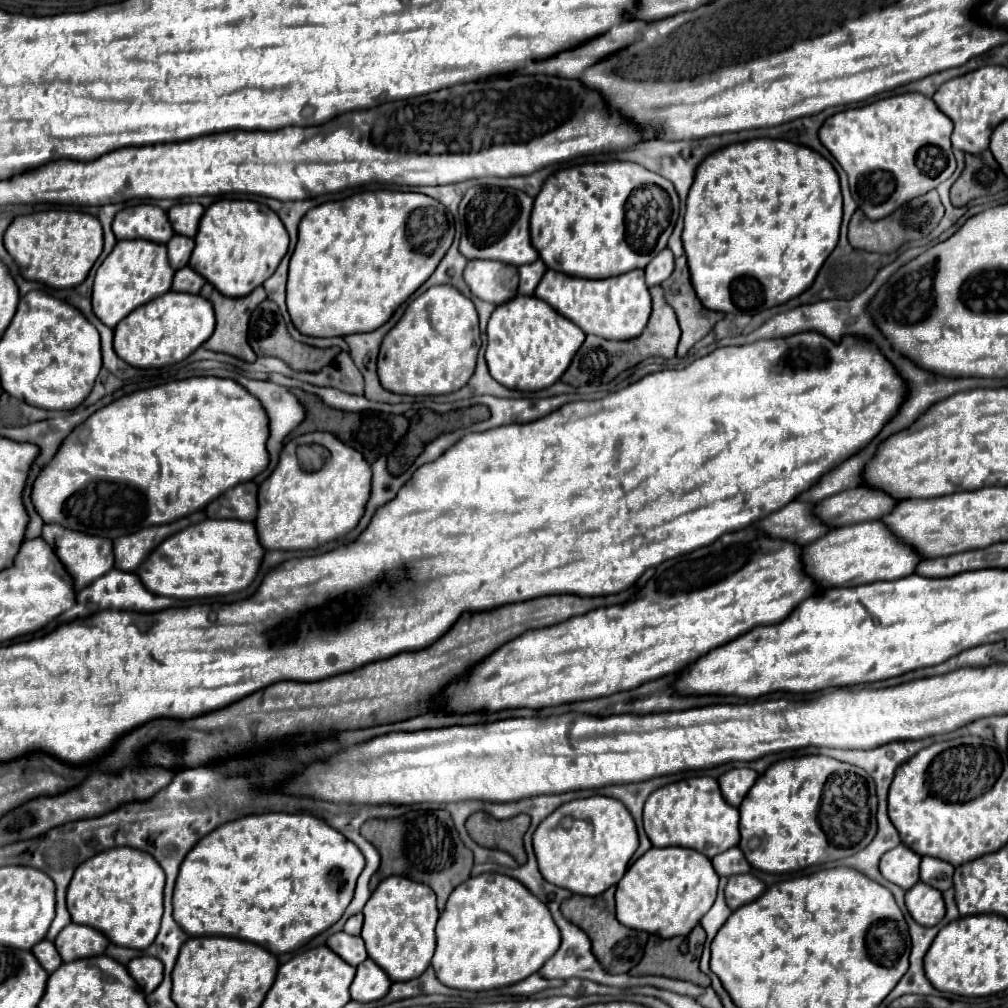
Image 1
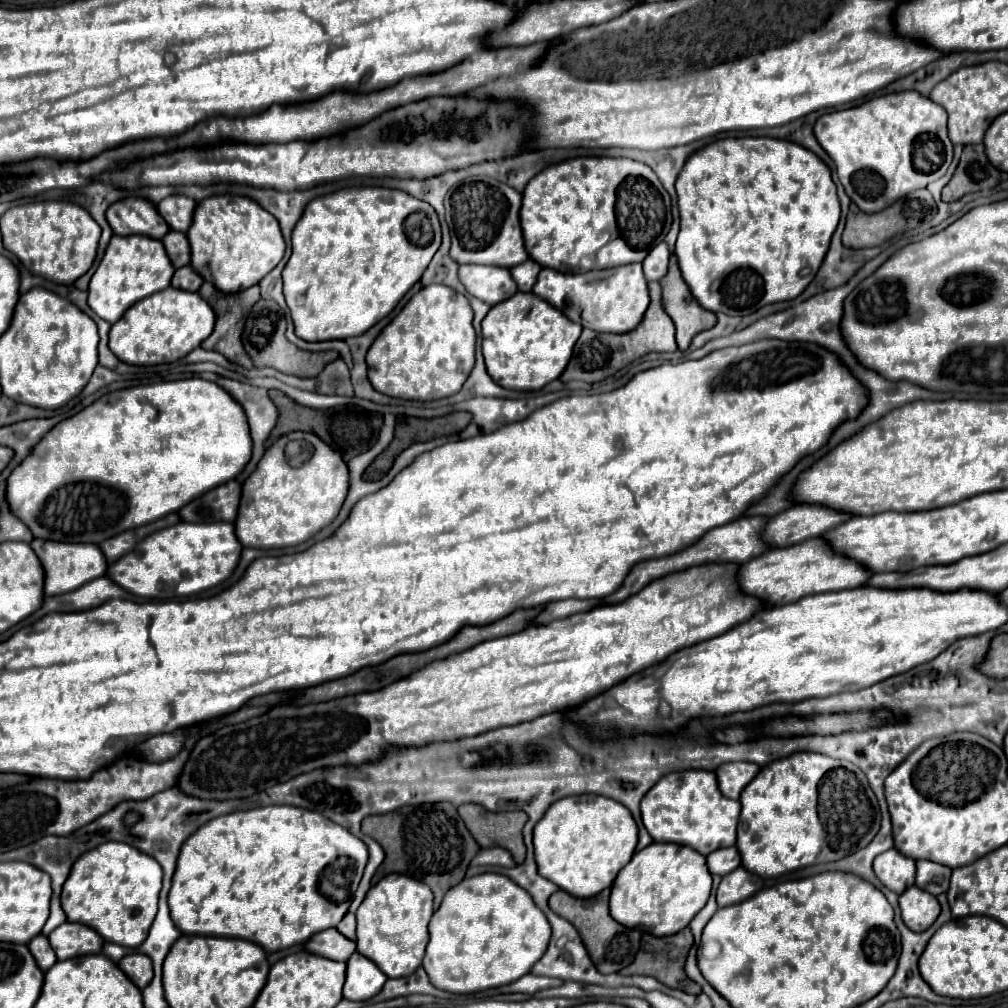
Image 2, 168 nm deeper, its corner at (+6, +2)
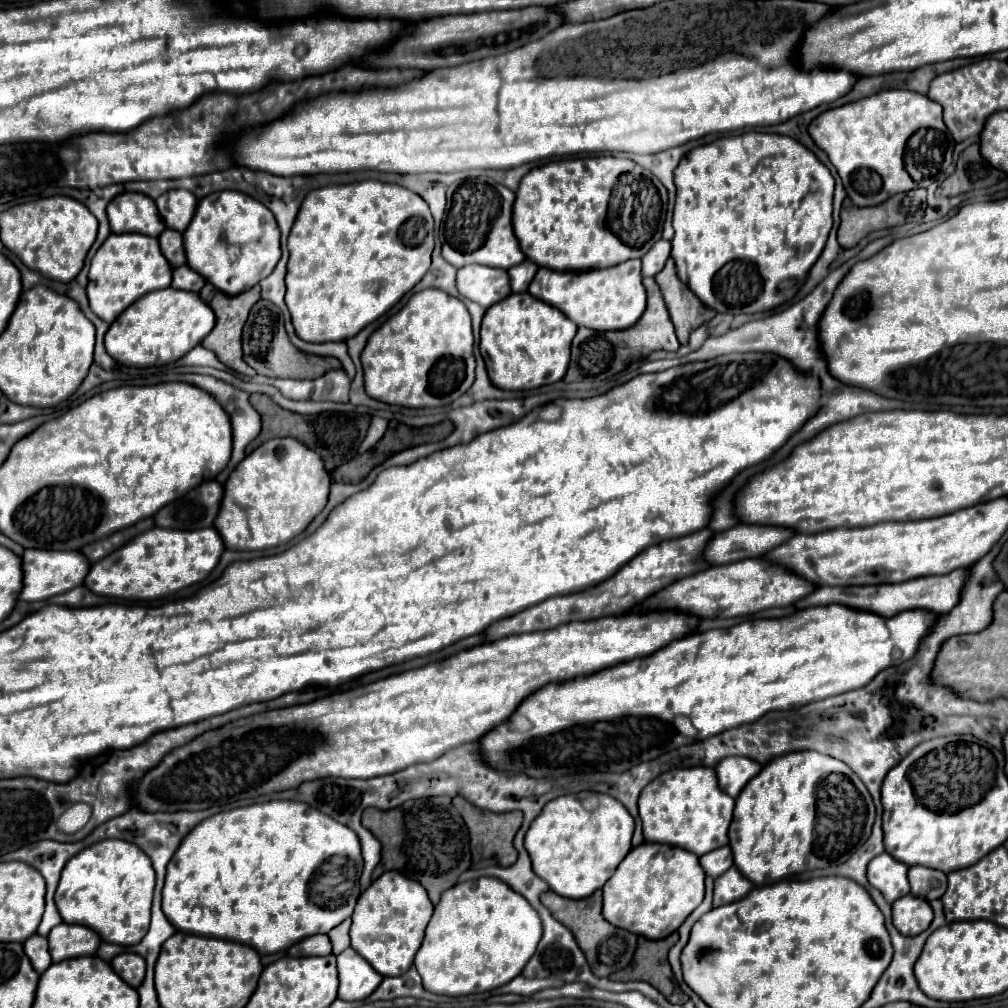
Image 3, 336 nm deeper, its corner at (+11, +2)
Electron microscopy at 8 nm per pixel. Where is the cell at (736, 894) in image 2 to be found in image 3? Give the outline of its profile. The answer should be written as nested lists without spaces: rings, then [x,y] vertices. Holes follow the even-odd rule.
[[[732,866],[728,872],[724,872],[722,876],[716,878],[714,906],[724,906],[730,902],[742,900],[752,888],[754,888],[754,884],[746,876],[742,876],[736,866]]]

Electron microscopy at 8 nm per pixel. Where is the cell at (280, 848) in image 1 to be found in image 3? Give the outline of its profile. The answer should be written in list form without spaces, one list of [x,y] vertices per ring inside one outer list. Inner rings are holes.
[[[276,800],[276,802],[264,802],[264,804],[254,804],[254,806],[244,806],[228,812],[220,812],[210,816],[208,820],[202,820],[180,844],[176,850],[176,856],[168,862],[168,872],[166,872],[166,884],[162,890],[162,910],[168,916],[170,924],[186,934],[198,934],[198,936],[208,936],[208,938],[222,938],[222,940],[232,940],[240,944],[248,944],[256,948],[260,954],[274,954],[274,952],[284,952],[292,944],[314,936],[314,934],[328,934],[334,926],[338,926],[344,918],[350,918],[356,900],[360,896],[360,868],[362,868],[362,856],[360,856],[360,840],[356,832],[346,828],[344,824],[332,820],[330,816],[322,814],[316,808],[308,808],[308,804],[292,802],[292,800]]]

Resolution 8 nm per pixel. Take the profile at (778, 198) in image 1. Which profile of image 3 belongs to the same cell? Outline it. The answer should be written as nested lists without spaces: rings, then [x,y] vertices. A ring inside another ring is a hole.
[[[750,132],[734,138],[722,138],[714,144],[698,146],[680,164],[676,166],[674,172],[674,184],[676,184],[676,206],[674,206],[674,230],[676,236],[672,240],[672,258],[676,262],[678,276],[688,288],[712,310],[722,312],[722,314],[754,314],[754,312],[764,312],[770,308],[780,306],[786,298],[782,292],[778,292],[778,284],[788,278],[798,278],[798,282],[804,282],[812,264],[818,260],[822,254],[822,248],[826,244],[826,238],[832,230],[832,194],[834,194],[834,178],[830,170],[818,162],[818,158],[798,144],[796,140],[780,134],[760,134],[760,132]]]

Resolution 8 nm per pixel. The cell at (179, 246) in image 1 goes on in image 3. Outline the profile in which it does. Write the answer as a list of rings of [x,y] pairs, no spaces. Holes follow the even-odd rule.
[[[166,228],[166,230],[158,236],[158,242],[160,242],[160,250],[164,252],[164,256],[166,256],[166,260],[170,262],[172,268],[178,268],[178,266],[186,264],[184,246],[182,246],[182,234],[180,234],[180,232]]]

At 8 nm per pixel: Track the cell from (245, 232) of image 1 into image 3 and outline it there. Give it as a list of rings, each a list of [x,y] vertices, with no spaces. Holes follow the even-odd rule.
[[[222,190],[208,194],[198,202],[196,214],[190,222],[190,226],[184,230],[184,250],[188,258],[188,266],[196,268],[200,276],[204,276],[210,284],[220,288],[222,292],[236,296],[252,286],[256,286],[260,280],[264,280],[274,266],[280,260],[280,230],[276,228],[276,218],[264,204],[258,200],[252,200],[252,196],[244,196],[236,190]]]

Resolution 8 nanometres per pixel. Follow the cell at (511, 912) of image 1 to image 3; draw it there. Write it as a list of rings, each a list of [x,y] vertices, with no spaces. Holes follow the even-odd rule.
[[[498,878],[458,882],[436,904],[414,966],[424,980],[424,988],[434,994],[486,992],[516,978],[536,952],[540,938],[538,912],[508,884]]]

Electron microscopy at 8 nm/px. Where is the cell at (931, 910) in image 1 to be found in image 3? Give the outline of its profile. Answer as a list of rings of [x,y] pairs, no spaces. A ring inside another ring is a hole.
[[[912,894],[892,902],[892,916],[894,916],[894,926],[904,936],[916,936],[924,932],[934,918],[928,900]]]

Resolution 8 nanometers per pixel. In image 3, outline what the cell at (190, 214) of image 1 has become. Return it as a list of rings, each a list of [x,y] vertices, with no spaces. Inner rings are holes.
[[[168,190],[156,200],[164,224],[178,232],[184,232],[184,228],[192,220],[196,204],[198,204],[196,196],[188,190]]]

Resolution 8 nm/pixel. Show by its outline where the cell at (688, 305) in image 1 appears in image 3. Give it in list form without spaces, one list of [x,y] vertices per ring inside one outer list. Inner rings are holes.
[[[668,258],[664,270],[656,274],[656,282],[662,290],[670,320],[676,328],[676,336],[678,336],[680,344],[684,346],[684,344],[688,344],[690,332],[696,330],[698,326],[706,324],[714,316],[714,312],[710,308],[706,308],[686,284],[680,282],[680,278],[676,276],[672,258]]]

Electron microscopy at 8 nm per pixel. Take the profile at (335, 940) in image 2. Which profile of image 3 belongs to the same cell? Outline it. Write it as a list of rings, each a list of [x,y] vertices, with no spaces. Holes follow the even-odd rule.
[[[316,934],[304,938],[302,942],[294,944],[288,950],[288,956],[328,956],[328,954],[332,954],[332,942],[328,934]]]

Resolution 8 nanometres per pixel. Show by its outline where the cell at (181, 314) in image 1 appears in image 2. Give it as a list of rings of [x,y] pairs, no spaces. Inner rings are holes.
[[[165,288],[133,304],[109,332],[109,348],[113,354],[127,364],[155,366],[169,364],[187,356],[197,348],[215,326],[215,314],[211,306],[197,292],[179,292],[175,288]]]

